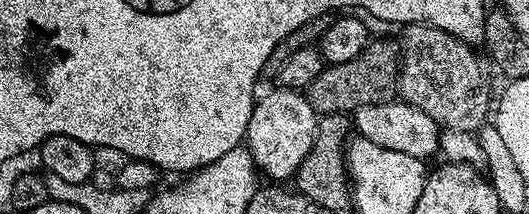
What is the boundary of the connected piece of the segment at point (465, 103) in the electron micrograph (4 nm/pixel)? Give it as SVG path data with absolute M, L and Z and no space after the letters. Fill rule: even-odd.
M405 25L402 33L399 96L407 105L426 111L443 128L476 133L487 117L489 120L494 105L494 93L488 90L488 77L476 54L479 52L454 35L429 25Z

